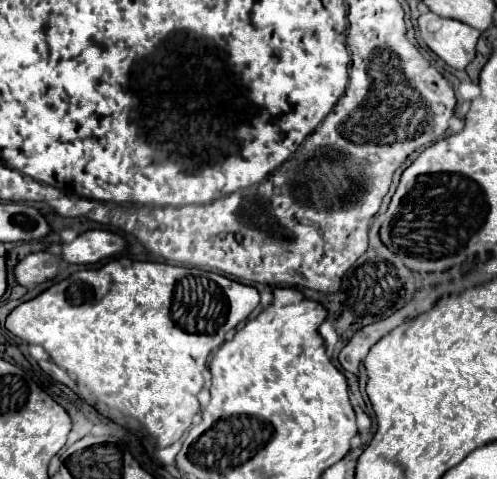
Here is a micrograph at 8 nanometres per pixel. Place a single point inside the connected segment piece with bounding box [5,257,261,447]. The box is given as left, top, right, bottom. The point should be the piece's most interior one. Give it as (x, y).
(137, 334)

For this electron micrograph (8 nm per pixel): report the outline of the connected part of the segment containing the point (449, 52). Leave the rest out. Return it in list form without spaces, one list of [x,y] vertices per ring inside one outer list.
[[[431,11],[419,17],[423,43],[453,69],[465,69],[475,59],[475,45],[481,33],[461,21],[443,19]]]

